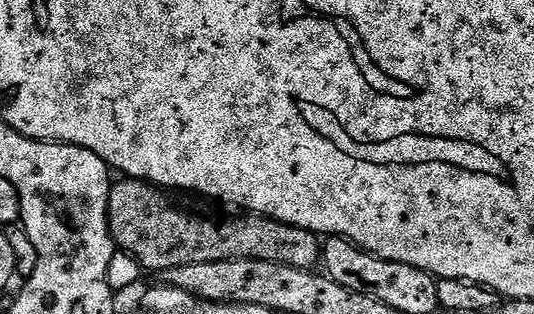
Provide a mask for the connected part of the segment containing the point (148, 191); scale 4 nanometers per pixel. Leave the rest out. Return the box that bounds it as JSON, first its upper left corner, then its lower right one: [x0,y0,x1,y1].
[108,178,322,273]

